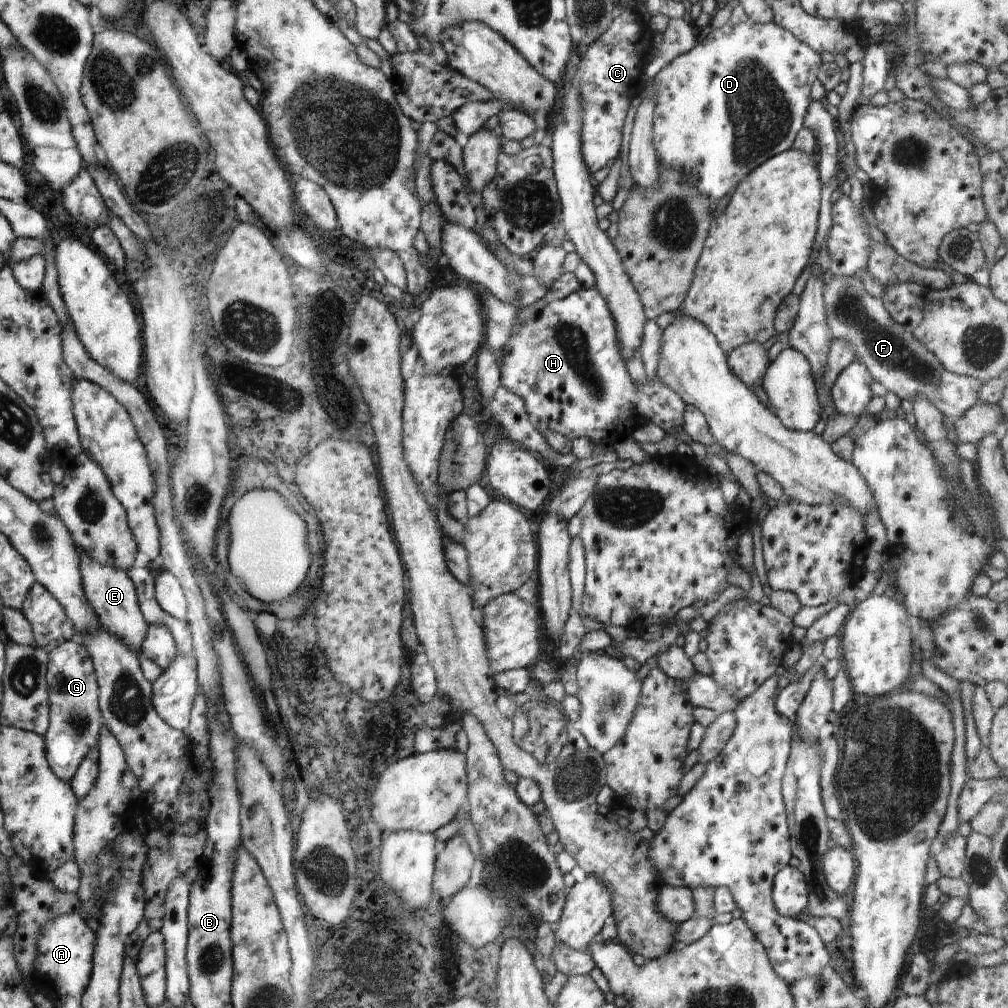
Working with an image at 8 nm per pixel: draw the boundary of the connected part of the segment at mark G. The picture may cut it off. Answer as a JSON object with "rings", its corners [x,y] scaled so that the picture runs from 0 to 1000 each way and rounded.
{"rings":[[[77,634],[63,637],[50,649],[50,653],[47,667],[50,720],[43,730],[46,752],[56,772],[69,778],[87,745],[98,737],[98,726],[103,720],[101,700],[98,698],[98,678],[90,649]]]}

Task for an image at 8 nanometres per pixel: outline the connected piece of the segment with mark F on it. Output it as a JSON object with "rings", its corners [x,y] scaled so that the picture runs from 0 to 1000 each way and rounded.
{"rings":[[[822,273],[816,297],[825,337],[844,341],[849,358],[857,360],[866,377],[894,397],[907,401],[908,396],[916,394],[945,419],[971,398],[970,390],[976,379],[940,369],[927,351],[881,312],[875,296],[859,289],[851,273]]]}

